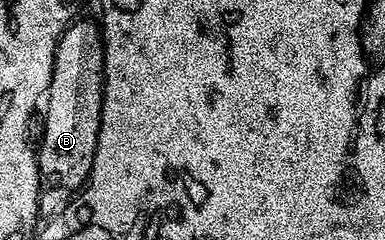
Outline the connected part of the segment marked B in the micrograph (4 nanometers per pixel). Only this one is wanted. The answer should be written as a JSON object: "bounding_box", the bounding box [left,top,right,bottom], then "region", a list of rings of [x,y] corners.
{"bounding_box":[37,20,104,194],"region":[[[75,20],[67,26],[54,53],[54,68],[50,89],[44,95],[46,119],[42,122],[42,143],[37,143],[38,178],[46,178],[46,186],[58,194],[58,190],[70,190],[82,182],[86,166],[90,166],[90,150],[94,150],[94,126],[98,126],[98,97],[102,95],[102,55],[104,43],[97,25]]]}

